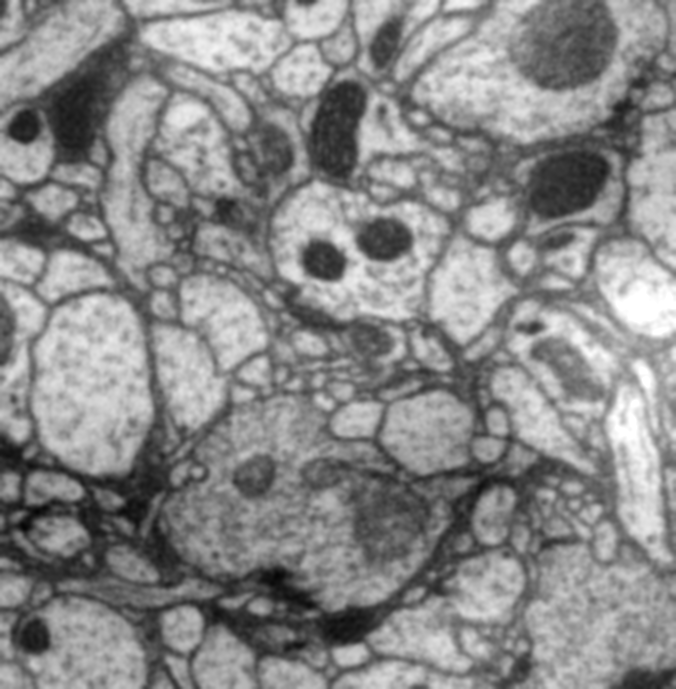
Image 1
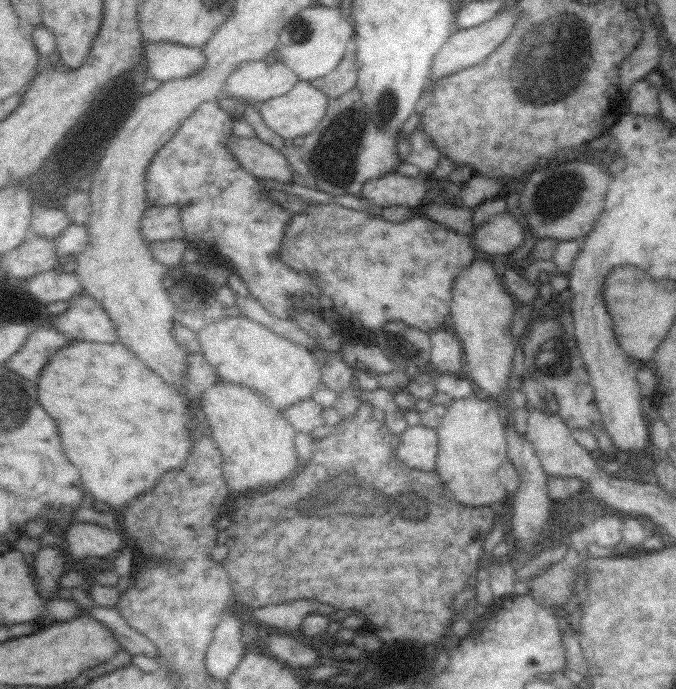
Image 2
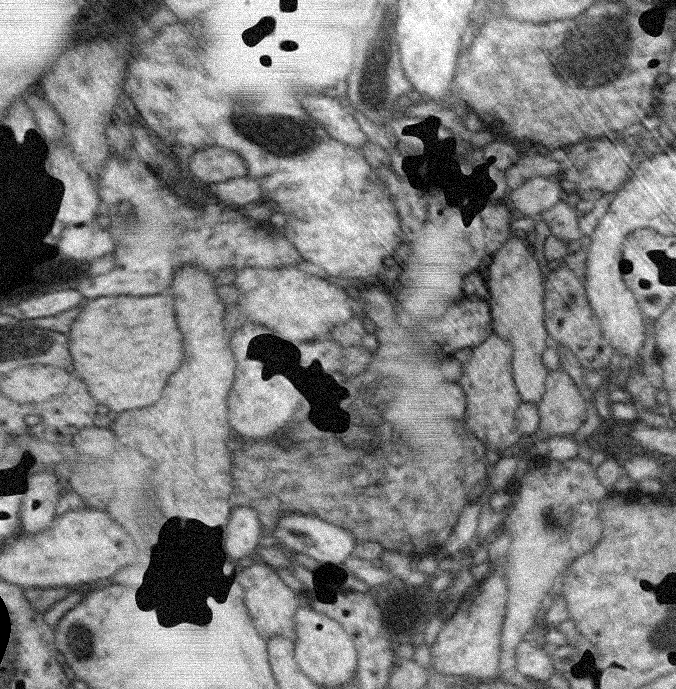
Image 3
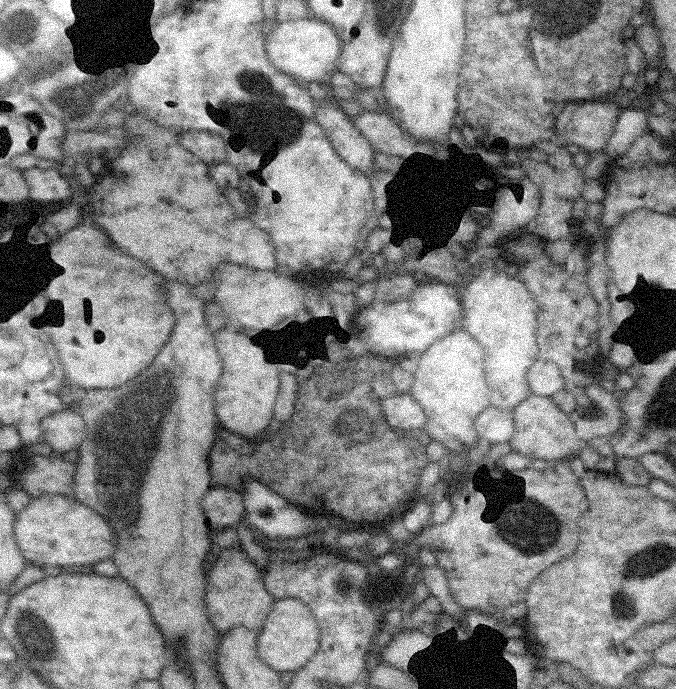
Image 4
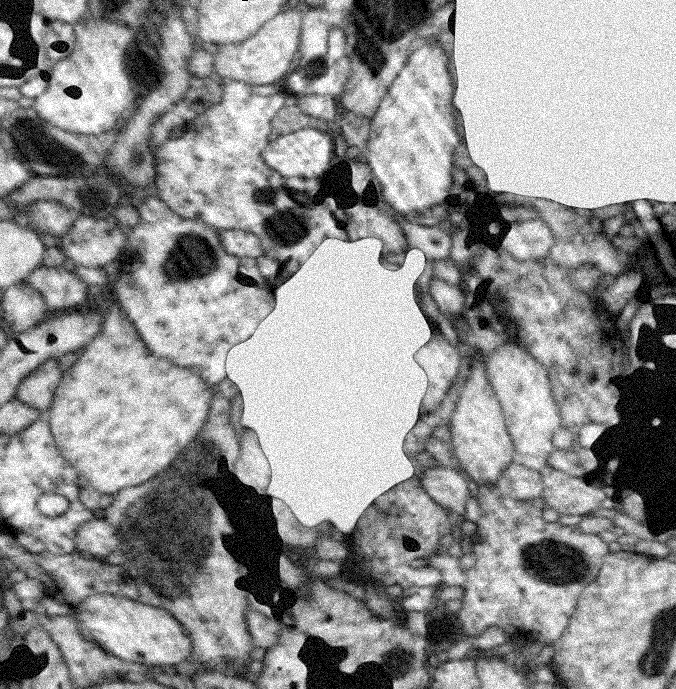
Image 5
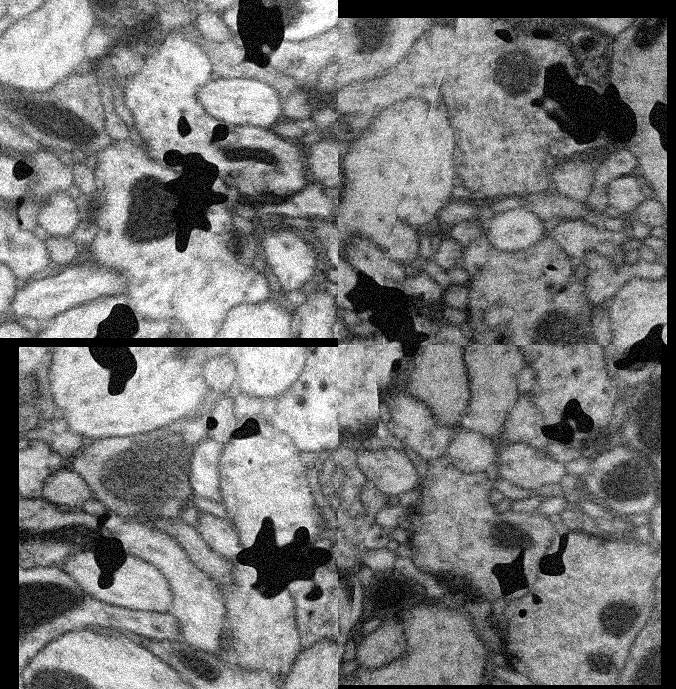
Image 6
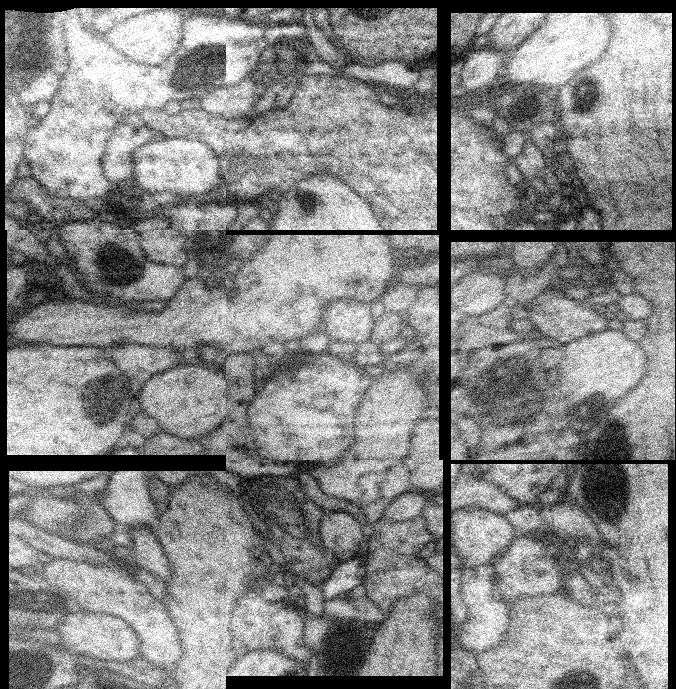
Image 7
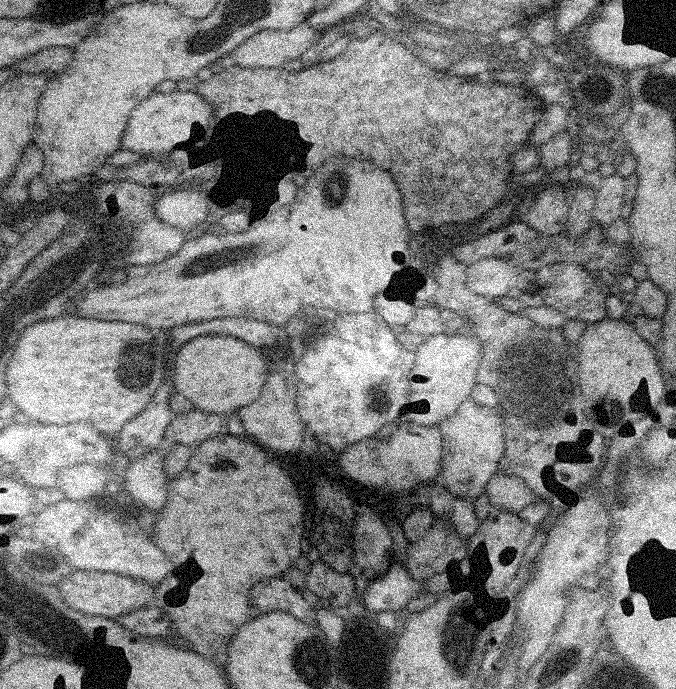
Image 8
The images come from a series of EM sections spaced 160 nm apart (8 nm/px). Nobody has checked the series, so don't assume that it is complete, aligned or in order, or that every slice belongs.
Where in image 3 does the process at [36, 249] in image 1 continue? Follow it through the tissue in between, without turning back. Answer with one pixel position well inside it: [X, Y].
[48, 306]

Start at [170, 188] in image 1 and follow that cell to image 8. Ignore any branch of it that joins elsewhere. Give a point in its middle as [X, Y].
[186, 209]

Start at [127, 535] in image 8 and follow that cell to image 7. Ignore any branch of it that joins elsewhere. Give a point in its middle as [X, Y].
[121, 593]

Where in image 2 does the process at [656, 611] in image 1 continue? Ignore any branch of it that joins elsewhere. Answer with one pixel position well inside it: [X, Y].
[667, 641]

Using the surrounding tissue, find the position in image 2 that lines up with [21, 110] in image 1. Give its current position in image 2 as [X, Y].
[22, 162]

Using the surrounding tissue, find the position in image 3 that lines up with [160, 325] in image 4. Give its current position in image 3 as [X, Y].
[183, 350]

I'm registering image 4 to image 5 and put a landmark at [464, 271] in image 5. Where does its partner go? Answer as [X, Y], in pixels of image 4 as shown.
[466, 229]

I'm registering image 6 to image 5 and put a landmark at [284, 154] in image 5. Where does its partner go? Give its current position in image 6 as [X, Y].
[237, 98]

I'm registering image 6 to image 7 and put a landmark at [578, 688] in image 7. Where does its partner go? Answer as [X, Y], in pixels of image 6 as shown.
[604, 624]

